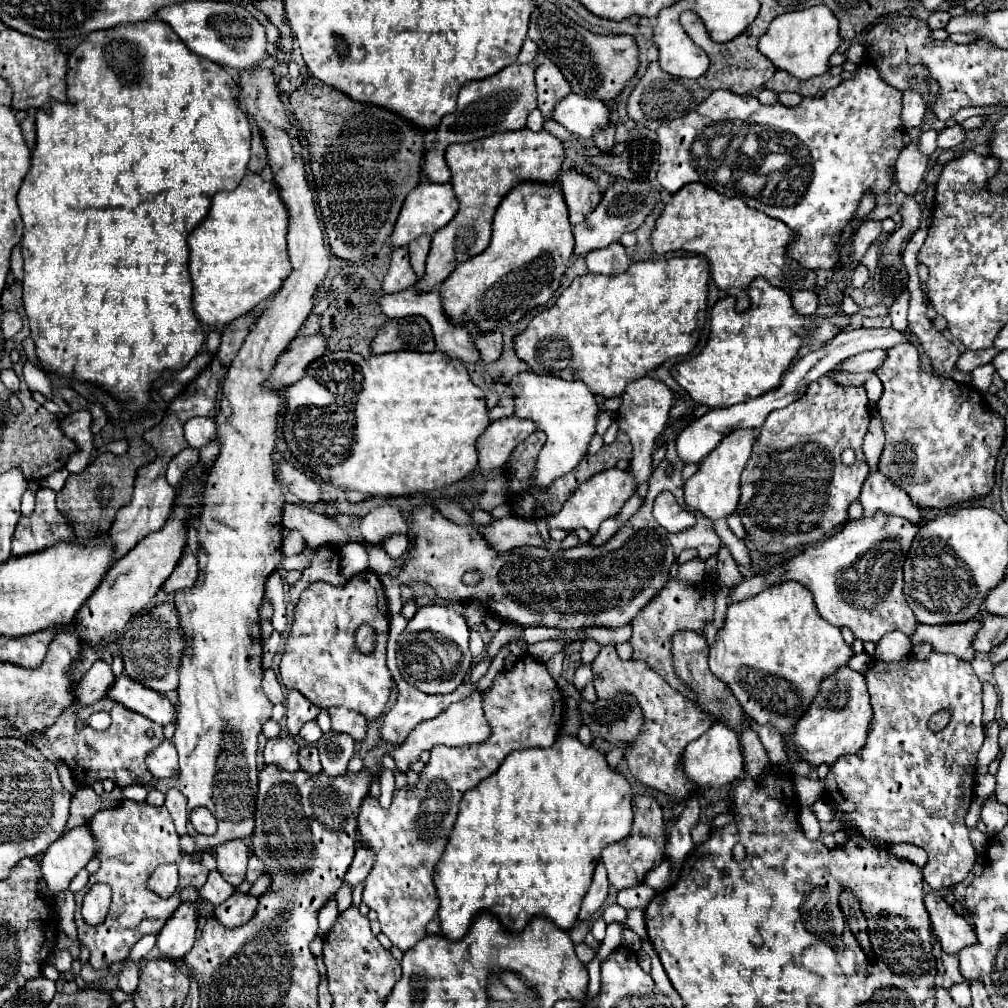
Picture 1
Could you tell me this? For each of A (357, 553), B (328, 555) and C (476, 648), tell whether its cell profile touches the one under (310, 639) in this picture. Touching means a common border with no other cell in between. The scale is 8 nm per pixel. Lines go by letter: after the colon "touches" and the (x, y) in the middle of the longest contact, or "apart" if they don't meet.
A: touches (357, 574)
B: touches (318, 581)
C: apart

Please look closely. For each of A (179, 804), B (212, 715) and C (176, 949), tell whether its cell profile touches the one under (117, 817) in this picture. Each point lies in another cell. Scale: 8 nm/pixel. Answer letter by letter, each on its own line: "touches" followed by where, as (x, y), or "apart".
A: touches (172, 820)
B: touches (194, 859)
C: touches (169, 918)

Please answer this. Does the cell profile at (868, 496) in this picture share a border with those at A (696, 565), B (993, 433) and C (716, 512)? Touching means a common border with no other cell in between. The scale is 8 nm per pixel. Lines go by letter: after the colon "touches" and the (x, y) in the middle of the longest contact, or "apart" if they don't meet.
A: apart
B: touches (899, 487)
C: apart

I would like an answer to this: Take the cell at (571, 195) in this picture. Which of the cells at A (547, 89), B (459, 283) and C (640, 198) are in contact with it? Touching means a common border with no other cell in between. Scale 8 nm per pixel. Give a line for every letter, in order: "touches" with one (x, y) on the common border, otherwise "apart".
A: apart
B: touches (565, 203)
C: touches (592, 211)

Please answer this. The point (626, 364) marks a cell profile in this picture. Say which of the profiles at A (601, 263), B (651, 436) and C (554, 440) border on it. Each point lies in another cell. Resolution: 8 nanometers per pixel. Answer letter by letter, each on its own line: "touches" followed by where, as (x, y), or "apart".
A: touches (611, 275)
B: touches (632, 381)
C: touches (566, 380)

